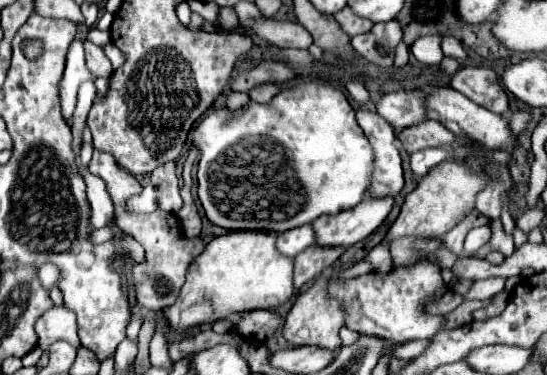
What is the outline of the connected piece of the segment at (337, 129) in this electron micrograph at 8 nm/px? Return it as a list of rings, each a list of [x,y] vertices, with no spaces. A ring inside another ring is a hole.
[[[297,81],[283,87],[271,107],[249,101],[243,109],[237,117],[225,107],[215,109],[193,129],[193,145],[201,155],[197,197],[213,225],[283,233],[365,199],[375,151],[337,87]]]

